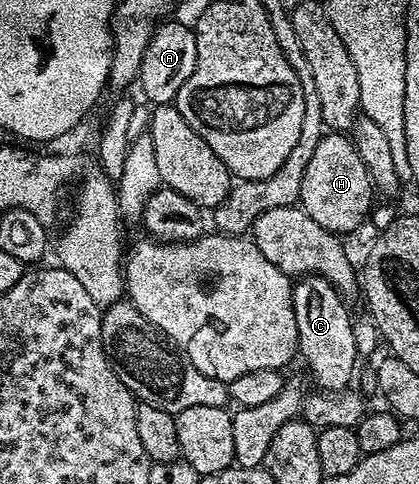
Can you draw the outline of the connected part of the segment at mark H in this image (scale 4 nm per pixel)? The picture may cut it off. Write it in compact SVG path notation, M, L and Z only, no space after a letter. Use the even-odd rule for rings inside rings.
M340 132L325 133L310 156L310 164L306 164L306 172L302 172L299 205L308 213L310 220L322 224L322 228L334 235L345 236L363 224L364 217L372 210L372 198L372 181L351 137Z

